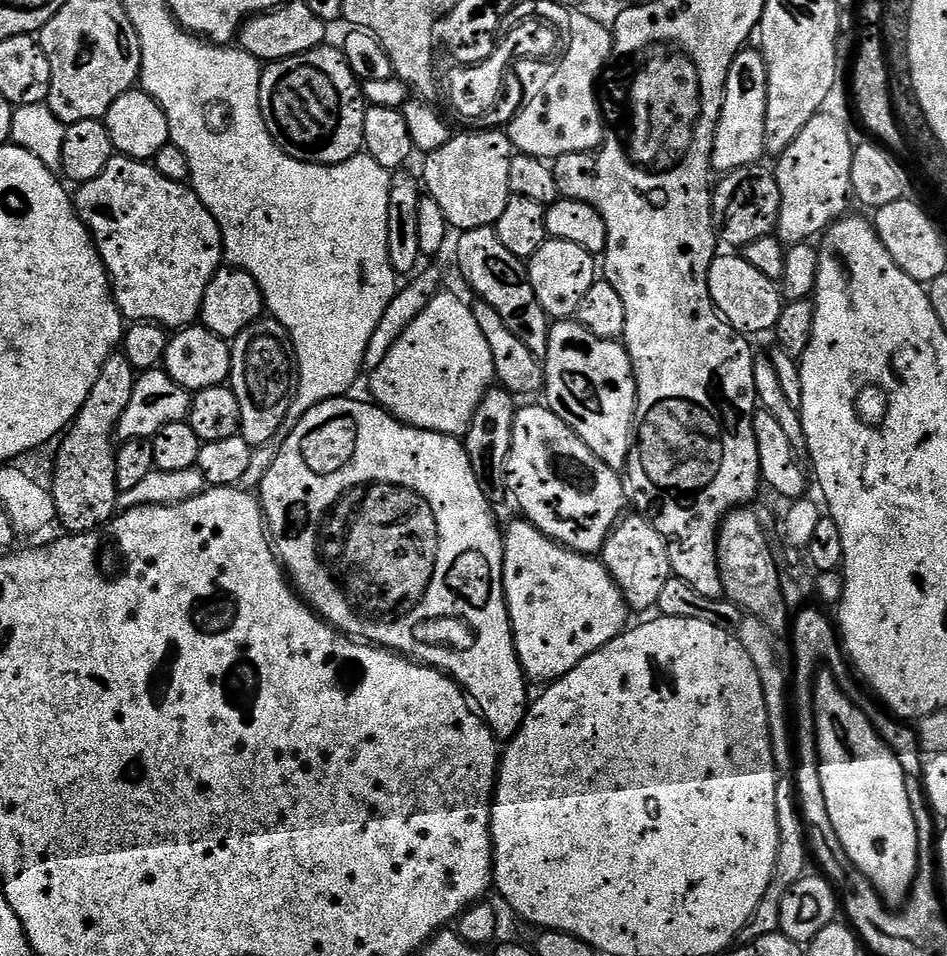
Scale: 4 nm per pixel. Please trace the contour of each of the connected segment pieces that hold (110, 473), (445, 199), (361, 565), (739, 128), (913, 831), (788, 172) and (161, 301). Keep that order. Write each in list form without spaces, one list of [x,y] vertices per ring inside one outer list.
[[[124,355],[108,356],[98,374],[98,382],[94,382],[94,390],[90,390],[82,410],[77,414],[76,419],[68,425],[59,441],[59,444],[61,443],[60,453],[56,456],[56,469],[52,472],[50,491],[56,507],[56,520],[65,533],[96,532],[103,529],[108,521],[117,515],[116,498],[118,493],[116,471],[114,470],[117,445],[112,444],[112,440],[114,441],[116,436],[116,425],[120,423],[122,414],[126,414],[126,406],[130,406],[130,398],[134,394],[137,379],[136,369],[130,366],[130,362]]]
[[[468,130],[465,136],[453,135],[442,150],[423,157],[422,184],[427,195],[442,206],[449,229],[469,232],[475,228],[491,228],[506,210],[510,190],[510,162],[514,155],[512,143],[504,130]]]
[[[337,398],[313,406],[300,419],[298,426],[294,426],[286,442],[280,445],[280,452],[272,459],[266,478],[262,478],[258,499],[264,510],[273,549],[295,591],[321,620],[327,620],[332,627],[354,640],[386,648],[413,661],[439,668],[471,697],[497,741],[507,742],[515,736],[526,718],[530,695],[524,671],[518,662],[512,623],[508,617],[508,603],[504,597],[504,533],[501,525],[496,525],[496,516],[492,513],[495,512],[494,506],[486,494],[482,494],[482,486],[478,486],[478,478],[474,478],[474,466],[470,466],[470,458],[457,437],[412,428],[375,403],[363,404],[360,400],[348,399]]]
[[[741,50],[736,55],[730,66],[730,74],[726,78],[724,101],[718,118],[718,130],[714,134],[714,150],[712,151],[713,169],[720,174],[727,174],[751,164],[761,163],[766,156],[763,135],[766,131],[767,66],[761,51],[748,51]]]
[[[817,671],[812,705],[816,711],[816,747],[820,754],[822,794],[826,794],[826,810],[830,810],[830,822],[834,826],[839,851],[848,855],[849,862],[856,867],[853,869],[876,889],[877,897],[888,903],[885,905],[903,905],[911,893],[920,865],[918,826],[910,806],[909,779],[904,775],[904,767],[888,749],[870,718],[858,710],[855,699],[837,686],[831,672]]]
[[[819,114],[810,118],[789,148],[778,156],[774,171],[780,191],[780,217],[775,235],[780,237],[781,244],[791,246],[815,241],[849,211],[853,147],[854,140],[848,137],[842,121]]]
[[[119,154],[113,155],[112,161],[108,163],[106,170],[102,170],[102,174],[98,174],[98,178],[79,185],[77,192],[80,193],[75,193],[74,207],[77,214],[80,215],[81,222],[88,227],[88,231],[92,234],[92,241],[95,242],[102,262],[108,271],[108,278],[112,281],[112,296],[116,300],[116,305],[120,307],[125,321],[159,324],[160,327],[169,330],[179,330],[195,325],[200,320],[200,307],[206,298],[206,286],[210,286],[214,274],[220,271],[224,260],[224,243],[220,227],[218,222],[214,222],[210,210],[206,210],[206,206],[202,206],[198,194],[192,191],[187,183],[179,184],[170,182],[170,178],[162,178],[162,174],[158,174],[158,170],[151,163],[142,160],[129,160],[128,157]]]

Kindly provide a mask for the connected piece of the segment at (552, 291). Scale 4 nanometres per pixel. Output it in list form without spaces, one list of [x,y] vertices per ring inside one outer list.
[[[547,239],[544,245],[532,255],[526,264],[528,281],[549,318],[566,320],[576,316],[582,298],[586,298],[586,290],[598,279],[598,260],[582,246],[574,246],[574,242]]]

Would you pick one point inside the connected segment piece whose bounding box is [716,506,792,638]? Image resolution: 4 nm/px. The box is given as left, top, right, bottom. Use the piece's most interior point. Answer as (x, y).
(750, 576)

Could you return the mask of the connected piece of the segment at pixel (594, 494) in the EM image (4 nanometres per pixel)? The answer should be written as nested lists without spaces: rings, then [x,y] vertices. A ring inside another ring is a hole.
[[[533,402],[517,407],[516,417],[514,418],[514,434],[510,442],[510,454],[506,458],[506,482],[508,483],[508,491],[511,499],[516,499],[516,504],[521,508],[523,519],[528,520],[535,528],[542,530],[542,534],[549,536],[551,540],[557,540],[559,544],[563,544],[565,548],[581,552],[584,556],[596,556],[603,553],[604,544],[608,540],[608,535],[612,533],[612,529],[620,523],[625,515],[624,500],[626,504],[626,484],[622,479],[621,473],[617,469],[606,466],[606,462],[602,462],[602,458],[598,458],[594,454],[594,450],[590,450],[590,446],[586,446],[586,442],[582,442],[582,438],[578,438],[578,434],[574,434],[574,430],[570,430],[570,426],[566,426],[566,422],[562,422],[562,418],[558,418],[558,414],[554,414],[546,406],[538,406],[539,403]]]

